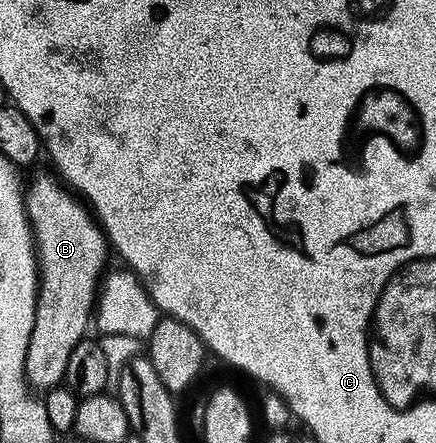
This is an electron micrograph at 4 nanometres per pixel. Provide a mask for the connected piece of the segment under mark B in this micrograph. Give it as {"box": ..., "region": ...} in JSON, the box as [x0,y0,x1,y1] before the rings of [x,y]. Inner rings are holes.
{"box":[24,176,108,391],"region":[[[49,176],[36,178],[24,189],[26,214],[30,220],[30,231],[34,235],[34,252],[39,275],[36,315],[26,356],[26,379],[34,391],[56,389],[65,382],[68,359],[76,343],[87,336],[86,324],[91,324],[100,282],[107,268],[105,265],[108,242],[106,234],[102,232],[102,226],[98,224],[93,212],[57,176]]]}

